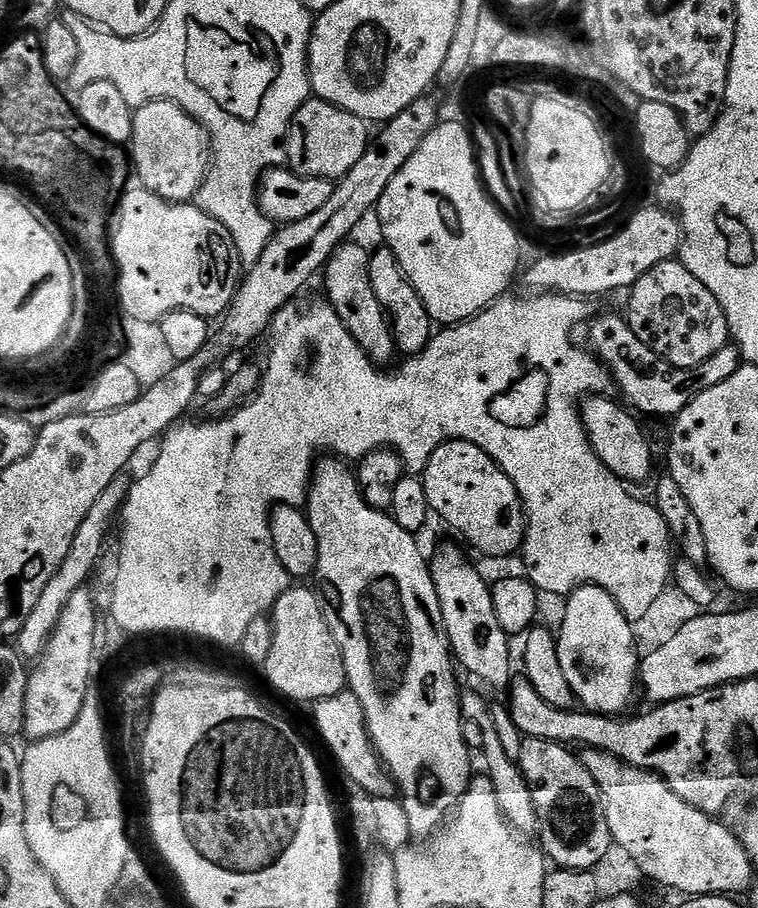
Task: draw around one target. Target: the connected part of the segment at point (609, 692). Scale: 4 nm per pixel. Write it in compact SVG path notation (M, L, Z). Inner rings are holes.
M584 584L567 597L564 608L564 621L560 624L560 632L556 636L558 646L558 662L562 662L562 674L566 674L566 682L575 693L577 701L587 711L601 716L619 717L623 708L632 704L632 695L638 692L638 673L642 663L636 657L636 636L632 633L633 625L622 614L618 602L606 590L593 584Z

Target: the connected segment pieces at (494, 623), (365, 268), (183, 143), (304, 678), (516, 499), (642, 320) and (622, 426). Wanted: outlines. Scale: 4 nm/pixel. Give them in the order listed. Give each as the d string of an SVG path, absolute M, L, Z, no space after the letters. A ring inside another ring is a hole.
M444 548L436 557L431 557L430 567L432 570L432 577L434 578L434 586L438 590L438 602L442 606L442 622L444 623L444 629L448 635L448 644L452 647L452 654L455 663L459 665L461 669L464 668L472 676L477 676L480 680L485 680L488 684L493 684L494 687L500 688L508 679L512 676L512 648L510 645L510 637L502 630L501 624L498 622L498 614L494 614L494 598L492 597L492 590L489 581L484 581L484 576L459 552L456 548Z
M345 242L336 249L322 269L324 288L328 291L327 303L342 318L342 326L350 330L354 342L362 346L362 350L377 366L388 366L398 356L396 343L392 337L390 317L385 312L382 302L378 302L378 294L374 294L374 286L370 282L370 252L356 246L353 242Z
M155 100L135 109L130 141L130 164L149 192L173 204L191 201L204 185L212 162L208 131L172 100Z
M289 586L270 609L272 641L262 672L282 695L292 700L315 702L345 691L348 675L342 650L324 617L323 603L309 588Z
M465 440L444 443L430 456L422 479L429 509L464 536L474 549L492 558L502 558L521 549L526 527L523 500L509 476L480 447Z
M673 258L647 270L628 296L628 329L673 368L696 368L730 343L728 319L714 294Z
M592 394L580 406L580 417L590 438L590 446L594 446L594 454L598 454L601 462L622 481L648 479L651 481L652 444L648 441L643 426L635 420L637 417L619 399L616 401L607 400L608 398L604 394Z

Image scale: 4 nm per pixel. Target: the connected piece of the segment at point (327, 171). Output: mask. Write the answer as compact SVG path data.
M310 98L298 110L288 131L287 167L297 176L317 176L319 180L339 181L362 158L370 143L369 125L362 118L319 98Z

